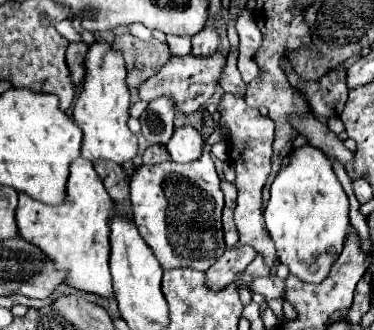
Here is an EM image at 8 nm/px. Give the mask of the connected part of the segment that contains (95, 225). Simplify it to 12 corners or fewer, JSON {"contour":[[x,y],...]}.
{"contour":[[88,160],[66,198],[20,194],[18,232],[68,270],[66,284],[108,298],[110,206]]}

